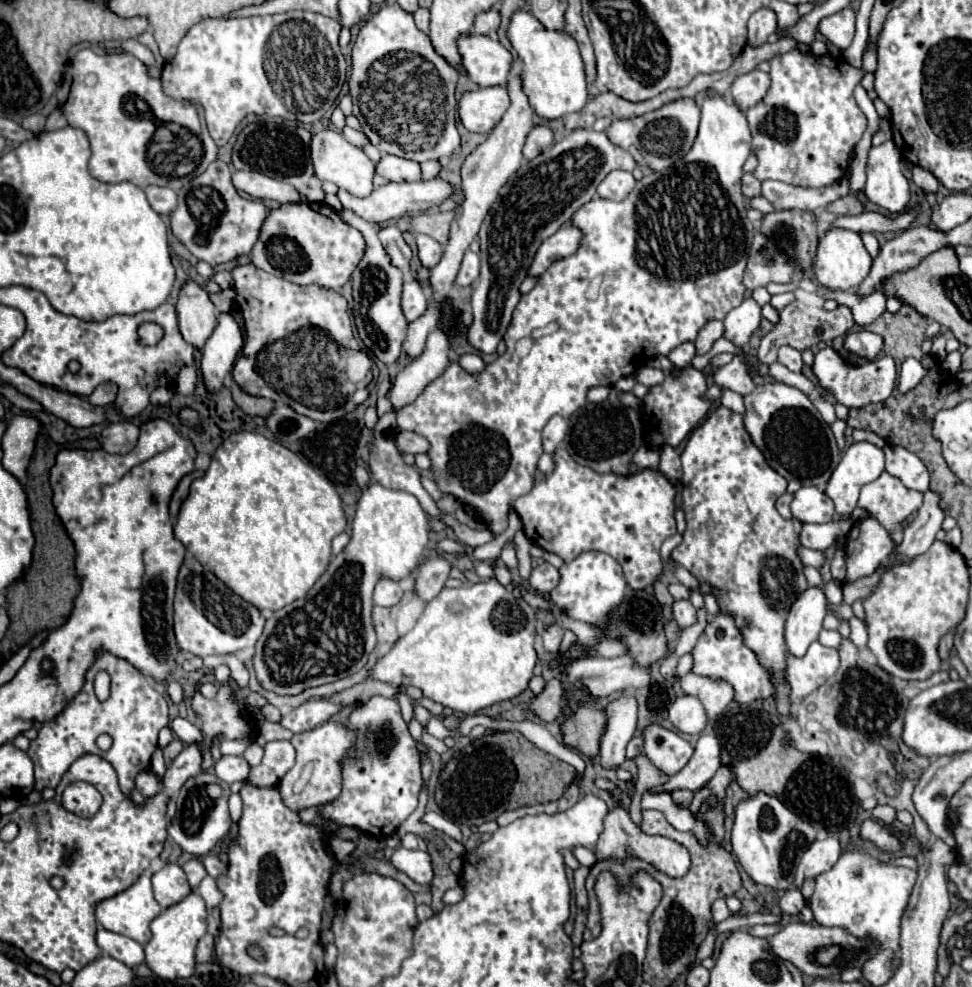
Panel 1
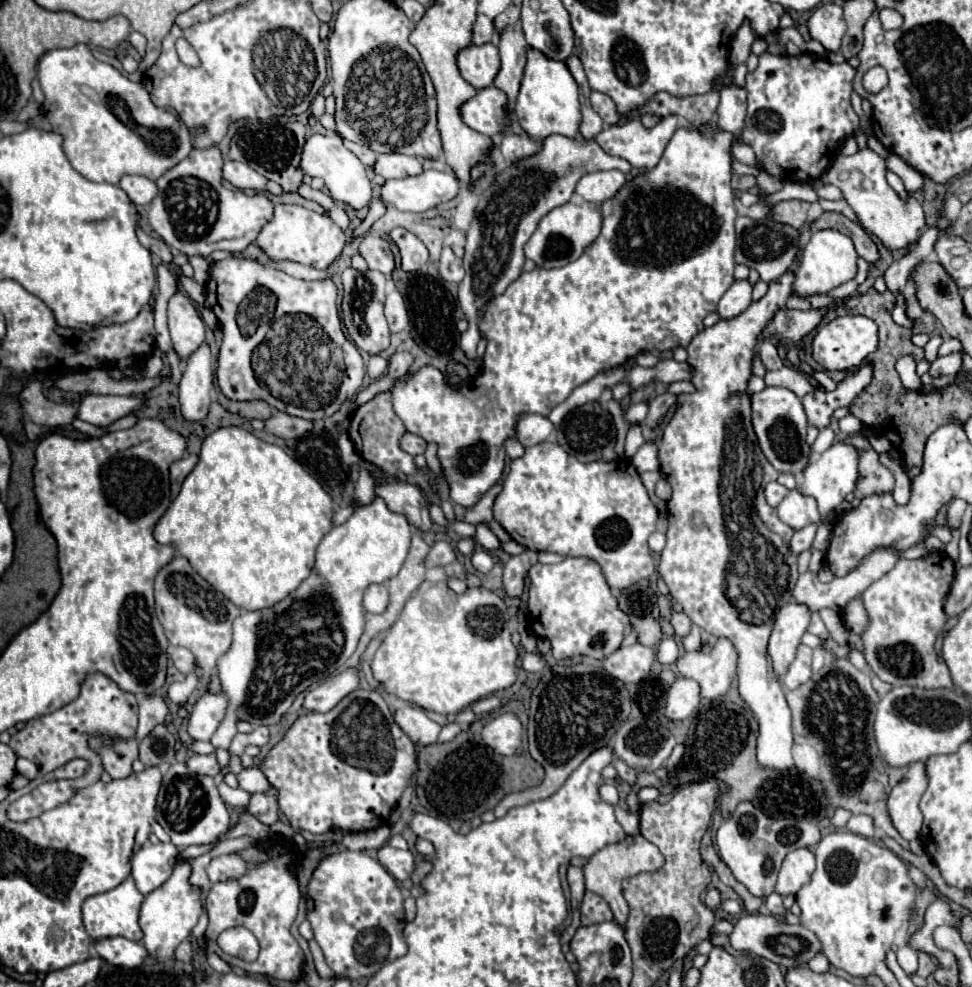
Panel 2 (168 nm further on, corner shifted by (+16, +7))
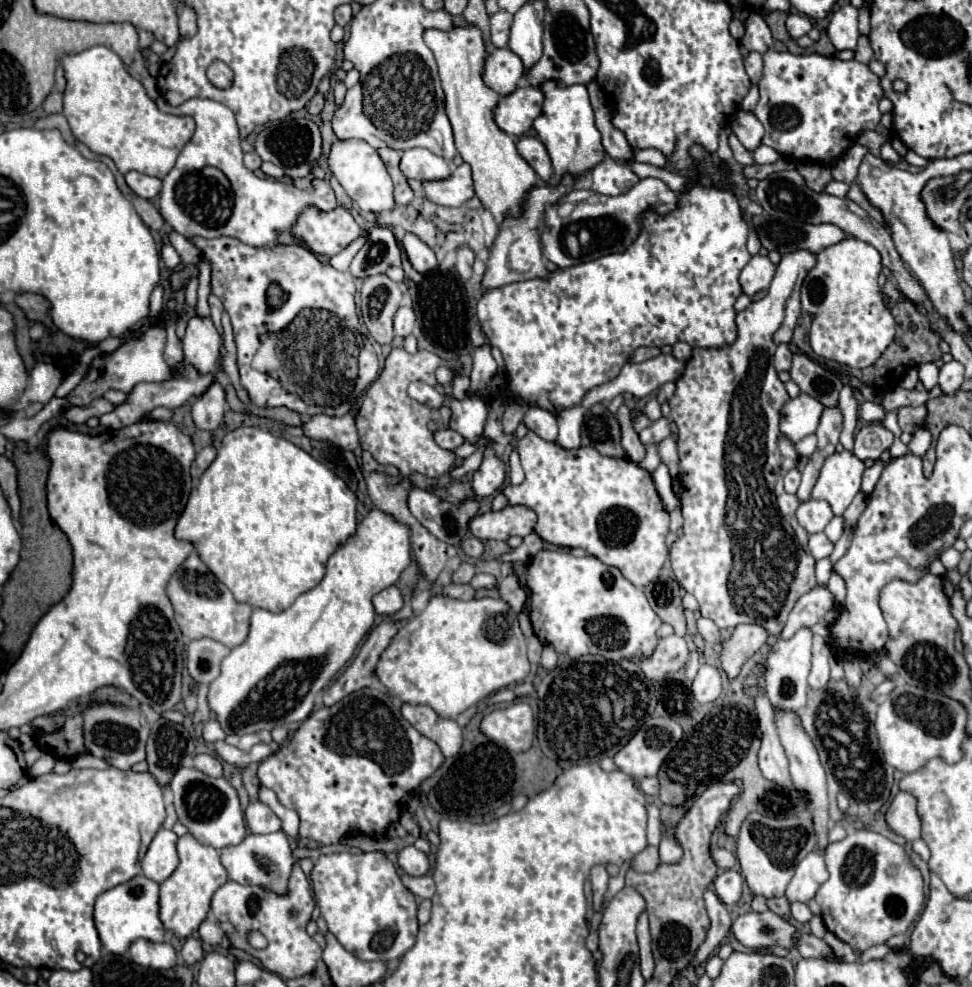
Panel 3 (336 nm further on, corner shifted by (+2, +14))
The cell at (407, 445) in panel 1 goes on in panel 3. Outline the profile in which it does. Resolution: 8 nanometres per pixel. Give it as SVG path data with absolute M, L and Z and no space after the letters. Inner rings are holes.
M450 428L438 430L438 432L434 434L434 440L436 440L438 446L442 446L442 448L446 448L446 450L454 450L454 448L458 448L458 446L464 442L464 438L462 438L458 432L450 430Z

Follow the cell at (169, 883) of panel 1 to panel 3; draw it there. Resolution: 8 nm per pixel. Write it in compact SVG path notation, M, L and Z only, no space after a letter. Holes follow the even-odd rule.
M166 828L158 830L158 834L150 842L150 848L142 860L144 876L156 882L164 882L174 872L174 868L178 866L176 840L178 836L172 830L166 830Z

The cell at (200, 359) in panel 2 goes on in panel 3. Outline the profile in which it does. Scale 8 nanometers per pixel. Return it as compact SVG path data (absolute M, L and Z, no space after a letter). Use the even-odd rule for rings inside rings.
M214 382L200 398L192 400L192 420L198 430L216 430L222 424L226 396L218 382Z

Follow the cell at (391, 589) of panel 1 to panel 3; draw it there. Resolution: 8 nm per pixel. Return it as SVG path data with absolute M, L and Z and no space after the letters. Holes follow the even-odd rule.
M390 586L390 588L382 590L382 592L378 592L378 594L372 598L372 604L374 604L374 610L376 610L378 614L392 616L392 614L396 614L396 612L402 608L404 600L402 600L400 590L398 590L396 586Z

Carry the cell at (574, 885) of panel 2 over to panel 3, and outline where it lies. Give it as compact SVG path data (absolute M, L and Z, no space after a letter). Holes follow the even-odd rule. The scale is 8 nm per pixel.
M594 866L590 872L590 882L592 882L592 890L594 890L594 904L595 911L601 909L602 896L608 888L608 872L604 866Z

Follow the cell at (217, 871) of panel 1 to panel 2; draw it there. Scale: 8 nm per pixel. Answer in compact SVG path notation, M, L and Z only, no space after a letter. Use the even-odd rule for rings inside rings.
M234 853L214 857L210 861L210 865L206 867L206 873L212 883L224 881L224 879L236 879L236 877L244 875L244 871L246 871L246 863Z

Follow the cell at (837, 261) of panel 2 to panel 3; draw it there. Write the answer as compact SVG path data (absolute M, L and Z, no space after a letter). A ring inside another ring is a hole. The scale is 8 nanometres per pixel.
M858 238L842 240L818 254L818 264L808 272L802 284L802 308L808 314L812 314L810 346L818 356L850 368L868 368L890 346L896 334L896 322L890 310L882 302L882 294L878 286L880 272L882 272L882 260L878 256L878 250Z

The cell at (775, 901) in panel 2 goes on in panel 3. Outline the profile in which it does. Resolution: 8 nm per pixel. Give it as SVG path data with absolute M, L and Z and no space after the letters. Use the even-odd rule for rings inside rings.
M792 904L792 918L796 922L800 922L800 924L806 924L806 922L810 922L812 912L810 912L810 908L806 904Z

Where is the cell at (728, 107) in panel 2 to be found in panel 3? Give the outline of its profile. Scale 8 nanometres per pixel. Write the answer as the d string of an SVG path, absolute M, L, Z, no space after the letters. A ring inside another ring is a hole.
M738 110L734 114L734 122L730 124L732 132L740 138L742 146L748 150L748 152L754 152L760 144L762 144L762 138L764 138L764 128L762 124L758 122L758 118L750 112L744 112L744 110Z

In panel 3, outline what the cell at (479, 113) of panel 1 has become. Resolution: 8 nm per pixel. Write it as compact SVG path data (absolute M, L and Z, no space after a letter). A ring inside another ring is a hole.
M522 86L522 88L516 88L514 94L510 96L504 96L500 100L500 104L496 106L494 110L494 120L496 124L510 136L522 136L526 134L530 128L532 128L532 122L534 118L542 112L542 102L544 102L544 94L538 90L538 88L530 88L530 86Z

